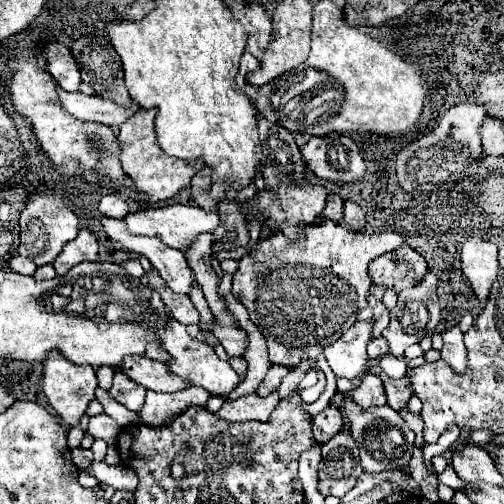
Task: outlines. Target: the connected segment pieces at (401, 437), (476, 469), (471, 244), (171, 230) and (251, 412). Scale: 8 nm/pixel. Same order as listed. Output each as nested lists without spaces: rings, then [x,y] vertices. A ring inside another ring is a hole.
[[[347,396],[341,412],[345,412],[345,418],[349,420],[349,430],[351,430],[353,438],[359,444],[361,464],[363,464],[365,472],[397,470],[397,468],[409,464],[413,442],[415,442],[415,434],[409,430],[405,420],[393,408],[381,406],[381,408],[361,410],[359,406],[355,406],[351,396]]]
[[[465,446],[463,450],[457,450],[451,460],[455,472],[459,478],[467,484],[493,484],[493,486],[503,486],[503,476],[495,468],[495,462],[491,460],[489,452],[479,446]]]
[[[473,236],[461,248],[461,264],[477,298],[485,302],[491,284],[497,278],[497,246]]]
[[[175,204],[175,206],[167,206],[167,208],[145,208],[145,210],[139,210],[135,214],[127,214],[125,222],[127,222],[127,228],[129,228],[131,234],[155,236],[155,238],[159,238],[163,244],[167,244],[171,248],[177,248],[181,252],[189,252],[191,244],[195,242],[195,238],[199,234],[211,232],[211,230],[217,228],[219,214],[217,212],[207,212],[207,210],[199,208],[199,206]]]
[[[271,392],[267,398],[261,398],[259,394],[247,394],[237,400],[225,400],[217,416],[227,422],[245,422],[245,420],[267,422],[279,400],[281,400],[279,392]]]

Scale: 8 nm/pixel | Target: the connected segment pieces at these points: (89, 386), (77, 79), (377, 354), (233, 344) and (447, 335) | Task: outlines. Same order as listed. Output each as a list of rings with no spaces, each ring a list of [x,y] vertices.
[[[55,350],[49,352],[49,356],[45,360],[45,396],[49,398],[55,412],[69,426],[79,424],[89,402],[95,400],[95,388],[97,388],[97,376],[95,376],[95,370],[91,366],[75,366],[61,352],[55,352]]]
[[[49,44],[45,48],[47,70],[57,80],[57,84],[67,92],[77,92],[81,86],[81,72],[69,48],[63,44]]]
[[[379,336],[379,338],[373,338],[373,340],[367,344],[367,354],[369,354],[369,358],[371,358],[371,360],[377,360],[377,358],[381,358],[381,356],[389,354],[387,340],[385,340],[383,336]]]
[[[211,320],[211,334],[219,340],[219,344],[225,348],[229,356],[243,356],[247,348],[247,334],[241,330],[237,324],[231,326],[221,326],[219,320]]]
[[[453,326],[445,330],[443,334],[443,348],[441,348],[441,358],[451,364],[451,368],[461,374],[467,370],[467,348],[463,344],[463,332],[459,326]]]

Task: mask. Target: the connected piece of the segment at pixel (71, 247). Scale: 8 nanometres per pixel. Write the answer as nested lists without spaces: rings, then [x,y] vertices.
[[[81,230],[75,240],[65,244],[63,252],[59,254],[59,258],[55,258],[53,266],[55,266],[57,274],[63,276],[73,266],[81,264],[83,260],[97,260],[97,254],[99,254],[99,244],[97,244],[95,236],[89,230]]]

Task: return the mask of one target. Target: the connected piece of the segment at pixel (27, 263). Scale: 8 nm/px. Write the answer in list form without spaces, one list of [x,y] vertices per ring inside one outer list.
[[[23,256],[13,258],[13,260],[9,262],[9,266],[11,266],[11,270],[13,270],[13,272],[27,274],[27,276],[33,276],[33,274],[35,274],[35,270],[37,270],[35,262],[33,262],[33,260],[29,260],[29,258],[23,258]]]

